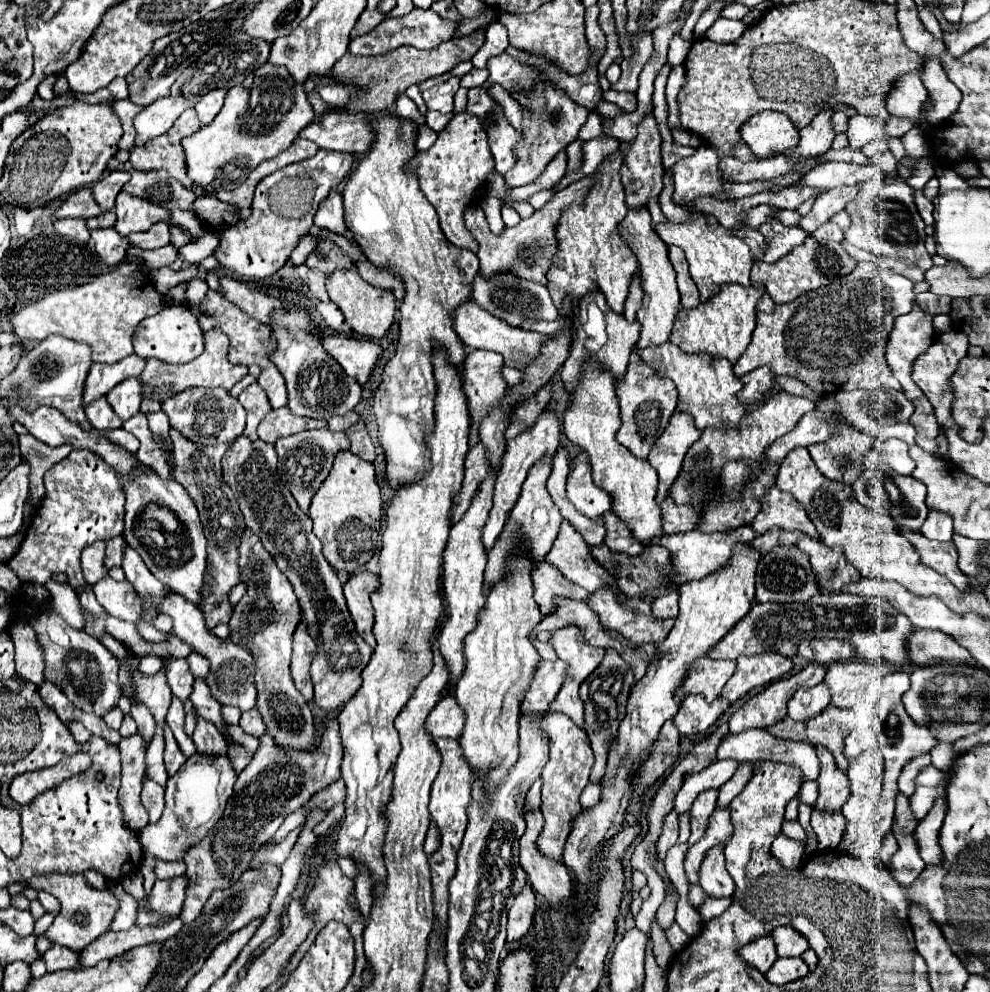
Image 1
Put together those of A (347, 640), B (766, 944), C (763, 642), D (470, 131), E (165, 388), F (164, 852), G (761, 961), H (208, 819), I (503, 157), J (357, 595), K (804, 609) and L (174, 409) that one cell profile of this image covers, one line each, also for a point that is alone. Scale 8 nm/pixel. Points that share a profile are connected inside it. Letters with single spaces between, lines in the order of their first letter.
A
B G
C K
D
E
F H
I
J
L

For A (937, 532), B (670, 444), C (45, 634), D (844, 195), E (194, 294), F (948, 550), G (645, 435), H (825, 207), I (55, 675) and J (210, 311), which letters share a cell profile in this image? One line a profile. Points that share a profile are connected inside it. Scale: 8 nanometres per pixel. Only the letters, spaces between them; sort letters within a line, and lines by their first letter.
A
B
C I
D H
E
F
G
J

